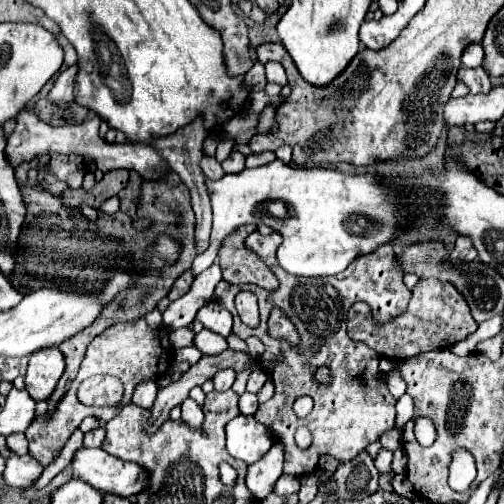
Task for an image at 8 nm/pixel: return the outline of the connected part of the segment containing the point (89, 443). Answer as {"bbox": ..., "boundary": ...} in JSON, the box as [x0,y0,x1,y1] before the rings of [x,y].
{"bbox":[84,427,106,447],"boundary":[[[98,427],[94,431],[88,431],[84,435],[84,447],[100,447],[102,441],[104,441],[104,435],[106,435],[106,431],[102,427]]]}

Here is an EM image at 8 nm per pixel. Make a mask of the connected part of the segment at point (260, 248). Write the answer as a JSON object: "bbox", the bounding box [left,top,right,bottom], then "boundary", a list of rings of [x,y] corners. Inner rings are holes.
{"bbox":[214,231,410,475],"boundary":[[[258,231],[250,235],[248,247],[256,249],[256,253],[264,259],[264,263],[274,271],[274,275],[280,281],[280,289],[274,291],[274,295],[266,295],[260,287],[252,285],[228,285],[226,281],[220,281],[214,291],[214,301],[226,307],[232,317],[234,317],[234,327],[232,333],[240,339],[248,339],[250,335],[258,337],[266,351],[260,357],[262,367],[266,369],[272,359],[276,359],[280,353],[284,353],[284,361],[274,367],[272,371],[272,381],[276,385],[276,393],[270,401],[258,407],[254,413],[256,421],[266,425],[270,433],[284,445],[284,471],[282,475],[310,475],[318,469],[318,459],[322,455],[332,455],[338,461],[350,461],[354,459],[368,443],[378,441],[382,433],[394,427],[394,417],[396,417],[396,399],[390,395],[386,389],[386,383],[376,383],[380,369],[380,355],[370,349],[364,343],[354,343],[346,335],[346,313],[356,301],[366,301],[374,309],[374,315],[380,323],[386,323],[386,319],[392,319],[394,315],[400,315],[406,309],[406,303],[410,301],[410,291],[404,285],[404,273],[396,265],[396,253],[392,245],[382,245],[370,255],[362,255],[362,259],[354,261],[342,275],[334,277],[294,277],[288,275],[278,263],[276,263],[276,249],[278,241],[282,237],[278,233],[270,233],[262,237]],[[240,291],[250,291],[258,297],[260,305],[260,327],[250,329],[246,327],[234,309],[234,297]],[[278,307],[284,309],[286,317],[296,325],[300,341],[298,347],[290,345],[288,341],[276,341],[268,335],[268,315],[270,311]],[[318,367],[328,367],[330,369],[330,381],[328,383],[318,383],[314,379]],[[298,397],[312,397],[314,399],[314,409],[310,415],[304,419],[298,417],[292,409],[294,401]],[[298,427],[308,427],[312,431],[312,445],[308,449],[300,449],[294,443],[294,431]]]}

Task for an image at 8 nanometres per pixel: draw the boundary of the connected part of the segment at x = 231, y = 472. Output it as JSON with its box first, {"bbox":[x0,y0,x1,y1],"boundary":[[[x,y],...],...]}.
{"bbox":[219,462,237,487],"boundary":[[[224,462],[220,464],[219,469],[222,483],[228,487],[233,487],[237,478],[236,470],[230,464]]]}

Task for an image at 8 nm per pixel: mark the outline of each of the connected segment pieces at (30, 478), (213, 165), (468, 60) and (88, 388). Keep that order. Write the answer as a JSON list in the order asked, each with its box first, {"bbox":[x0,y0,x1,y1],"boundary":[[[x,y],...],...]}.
[{"bbox":[2,455,44,489],"boundary":[[[12,455],[6,459],[6,469],[2,473],[4,481],[12,487],[28,489],[40,477],[44,467],[32,455]]]},{"bbox":[202,155,226,181],"boundary":[[[208,155],[202,157],[202,171],[204,171],[204,175],[206,175],[210,181],[222,179],[222,177],[226,175],[224,169],[222,169],[222,165],[220,165],[214,157],[208,157]]]},{"bbox":[462,43,484,67],"boundary":[[[472,43],[462,54],[462,64],[466,67],[481,66],[484,59],[484,50],[481,43]]]},{"bbox":[78,376,123,406],"boundary":[[[92,376],[78,387],[78,399],[87,406],[118,406],[123,396],[123,385],[113,376]]]}]

